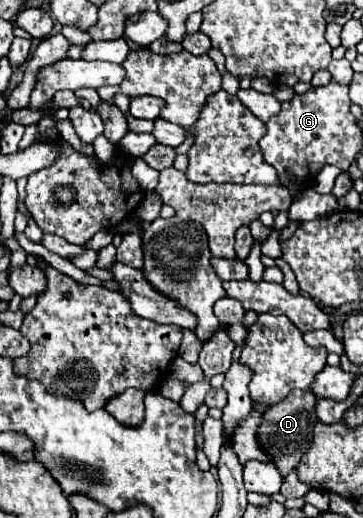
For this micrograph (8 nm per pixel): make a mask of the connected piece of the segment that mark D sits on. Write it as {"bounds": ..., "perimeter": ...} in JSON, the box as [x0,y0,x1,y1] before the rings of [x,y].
{"bounds":[259,391,319,477],"perimeter":[[[293,391],[289,397],[285,397],[281,403],[269,407],[265,411],[265,421],[259,431],[259,439],[263,449],[273,457],[273,463],[285,477],[293,467],[297,467],[299,459],[305,455],[305,451],[311,445],[313,439],[313,427],[319,421],[317,415],[313,413],[317,405],[317,395],[313,391]]]}

